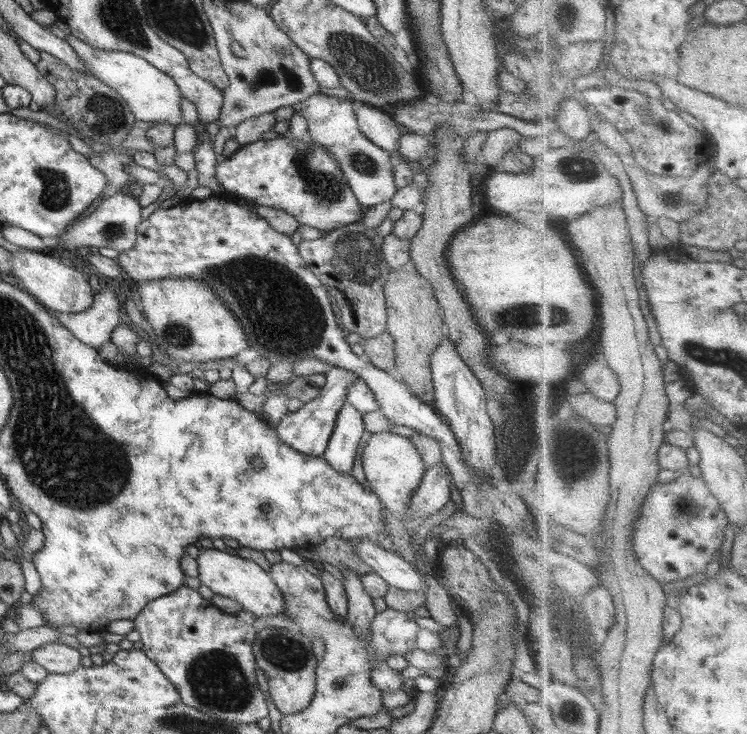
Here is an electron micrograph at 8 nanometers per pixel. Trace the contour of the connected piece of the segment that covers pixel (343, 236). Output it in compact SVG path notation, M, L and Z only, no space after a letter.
M360 221L326 233L318 240L302 240L297 246L308 269L327 287L329 296L336 300L342 328L347 333L360 334L364 340L387 330L383 284L388 280L391 269L382 254L382 243L383 238L378 236L376 229L368 230Z

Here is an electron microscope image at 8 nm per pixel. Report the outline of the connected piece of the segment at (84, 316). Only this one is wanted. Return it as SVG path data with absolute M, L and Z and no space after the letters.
M103 281L102 290L95 295L92 308L74 314L56 313L58 321L74 333L82 343L98 350L111 341L112 331L121 324L122 304L118 297L117 285Z

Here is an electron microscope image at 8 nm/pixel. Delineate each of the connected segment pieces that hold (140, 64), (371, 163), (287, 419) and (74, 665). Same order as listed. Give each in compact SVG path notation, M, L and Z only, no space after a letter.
M66 34L66 41L72 45L72 48L84 61L90 74L104 84L112 87L130 106L135 120L142 122L160 122L160 124L180 124L183 122L180 102L182 102L182 93L176 81L164 72L152 66L144 58L126 52L116 52L114 50L100 50L82 40L78 40L71 34Z
M318 92L304 98L302 102L296 102L292 107L296 113L302 112L306 118L308 137L312 137L314 142L320 143L333 154L340 170L348 180L348 186L362 207L367 209L391 201L398 188L393 180L390 154L375 146L362 134L350 99L340 99Z
M332 367L326 375L326 383L320 389L319 395L304 403L300 409L289 412L278 424L275 424L274 428L282 442L302 454L322 457L327 450L338 411L347 400L348 386L354 383L358 377L360 376L356 372Z
M56 642L34 650L31 656L34 662L46 668L49 673L71 674L81 668L83 653L79 648L70 648L66 644Z

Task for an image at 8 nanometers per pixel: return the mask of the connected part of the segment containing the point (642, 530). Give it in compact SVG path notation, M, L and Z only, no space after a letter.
M683 471L678 478L666 484L658 483L652 486L650 496L642 508L642 516L636 522L634 532L634 551L642 565L661 583L683 583L694 574L706 573L712 564L718 550L722 550L728 536L731 522L724 510L722 501L714 494L709 482L704 476L694 476L689 471Z

